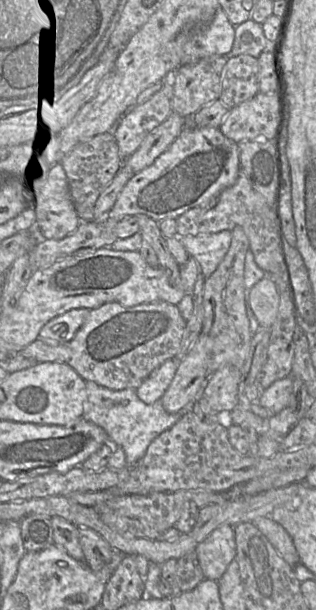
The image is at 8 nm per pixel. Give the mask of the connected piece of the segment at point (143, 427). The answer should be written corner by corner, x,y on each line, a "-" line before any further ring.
86,381
86,400
82,418
102,428
107,441
113,446
120,446
126,456
126,466
133,467
145,455
149,444
162,432
171,428
191,406
186,406
177,413
168,413
162,406
161,399
146,404
139,399
136,389
112,390
93,381

